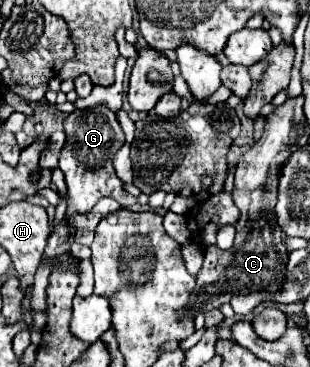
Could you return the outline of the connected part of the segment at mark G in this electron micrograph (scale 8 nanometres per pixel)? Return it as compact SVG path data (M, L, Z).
M98 105L94 109L88 111L72 111L66 121L64 121L64 131L66 131L66 145L60 153L60 169L64 171L66 177L66 185L68 185L68 217L72 213L88 213L102 197L112 197L116 199L122 207L130 207L136 203L136 197L132 197L130 193L126 193L122 189L122 181L116 177L116 171L112 167L112 159L118 151L118 147L124 143L124 131L116 119L116 113L110 111L104 105Z

